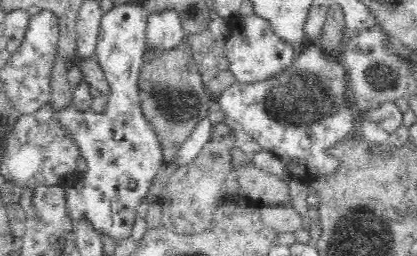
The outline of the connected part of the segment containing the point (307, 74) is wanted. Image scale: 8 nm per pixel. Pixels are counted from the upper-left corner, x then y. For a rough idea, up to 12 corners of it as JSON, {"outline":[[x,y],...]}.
{"outline":[[316,43],[216,102],[293,178],[314,142],[342,140],[356,99]]}

